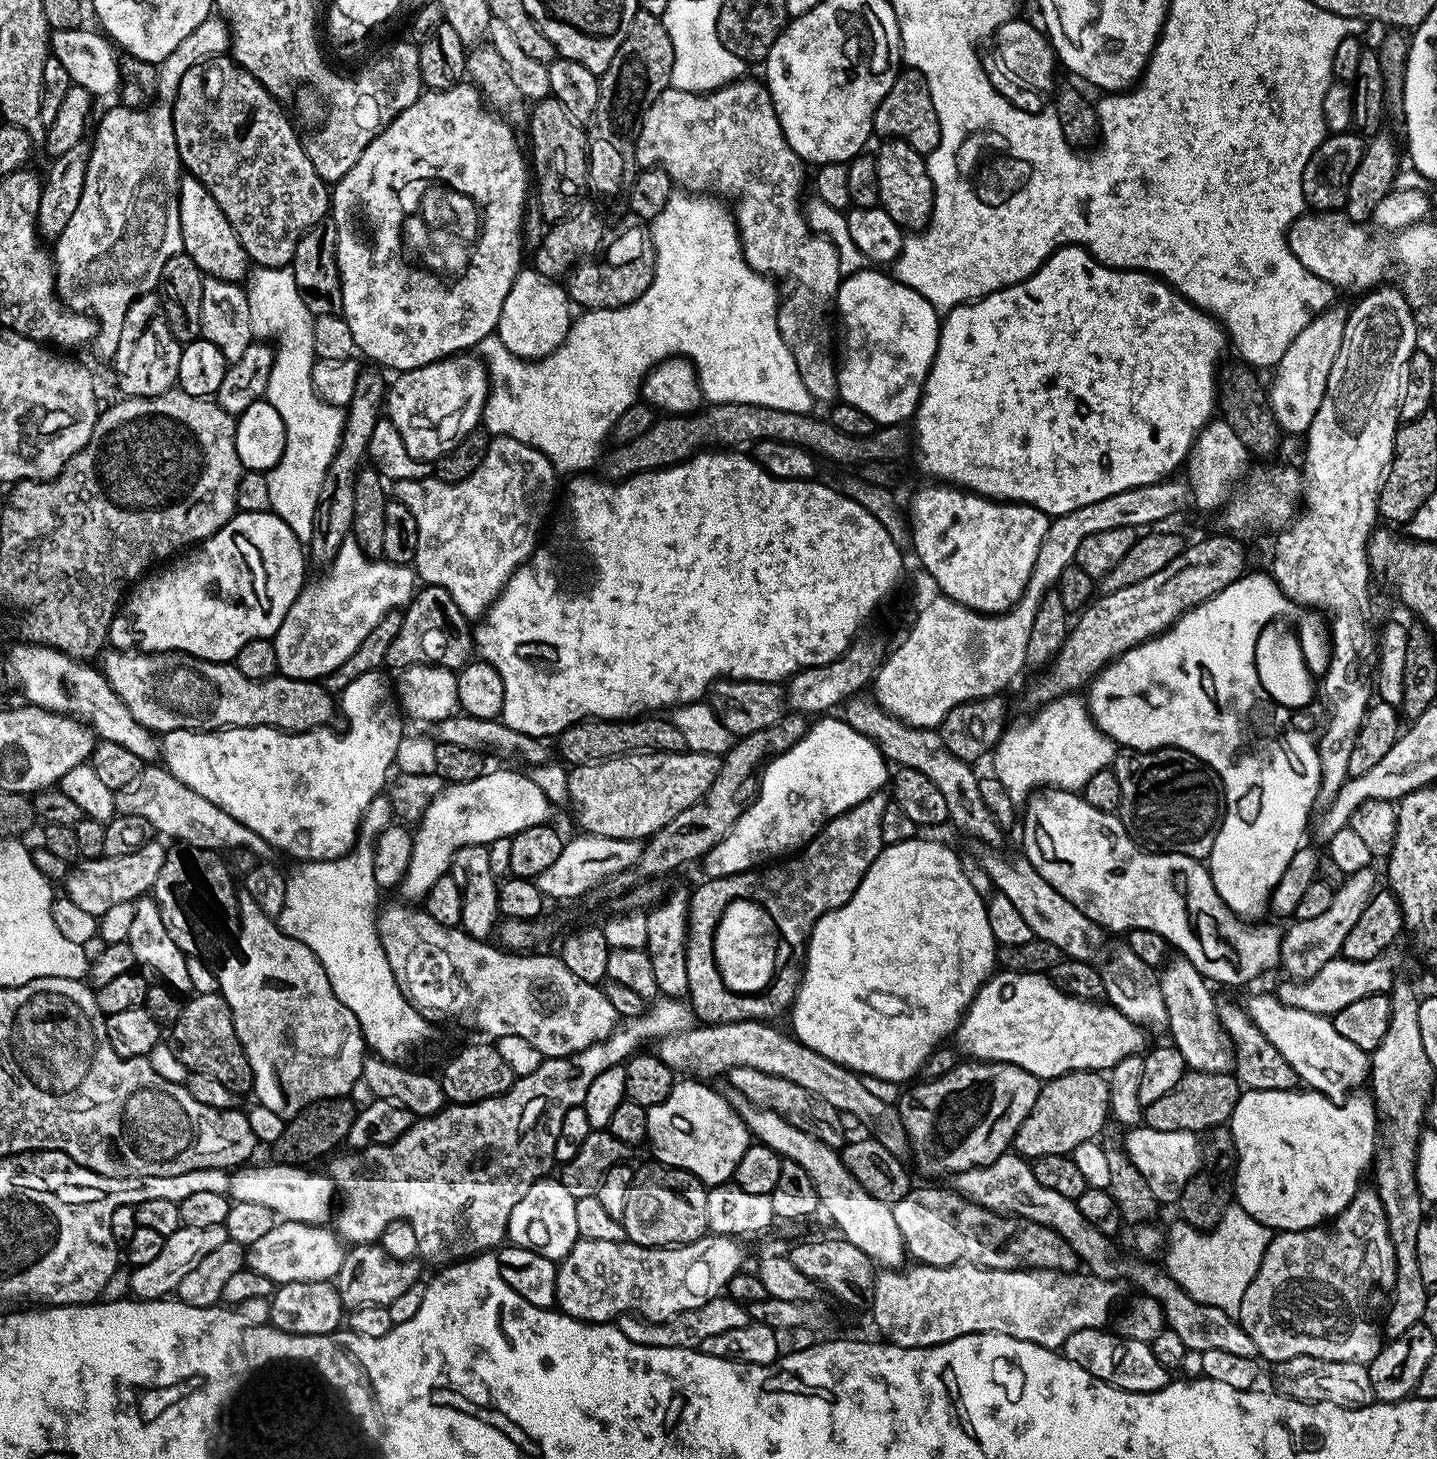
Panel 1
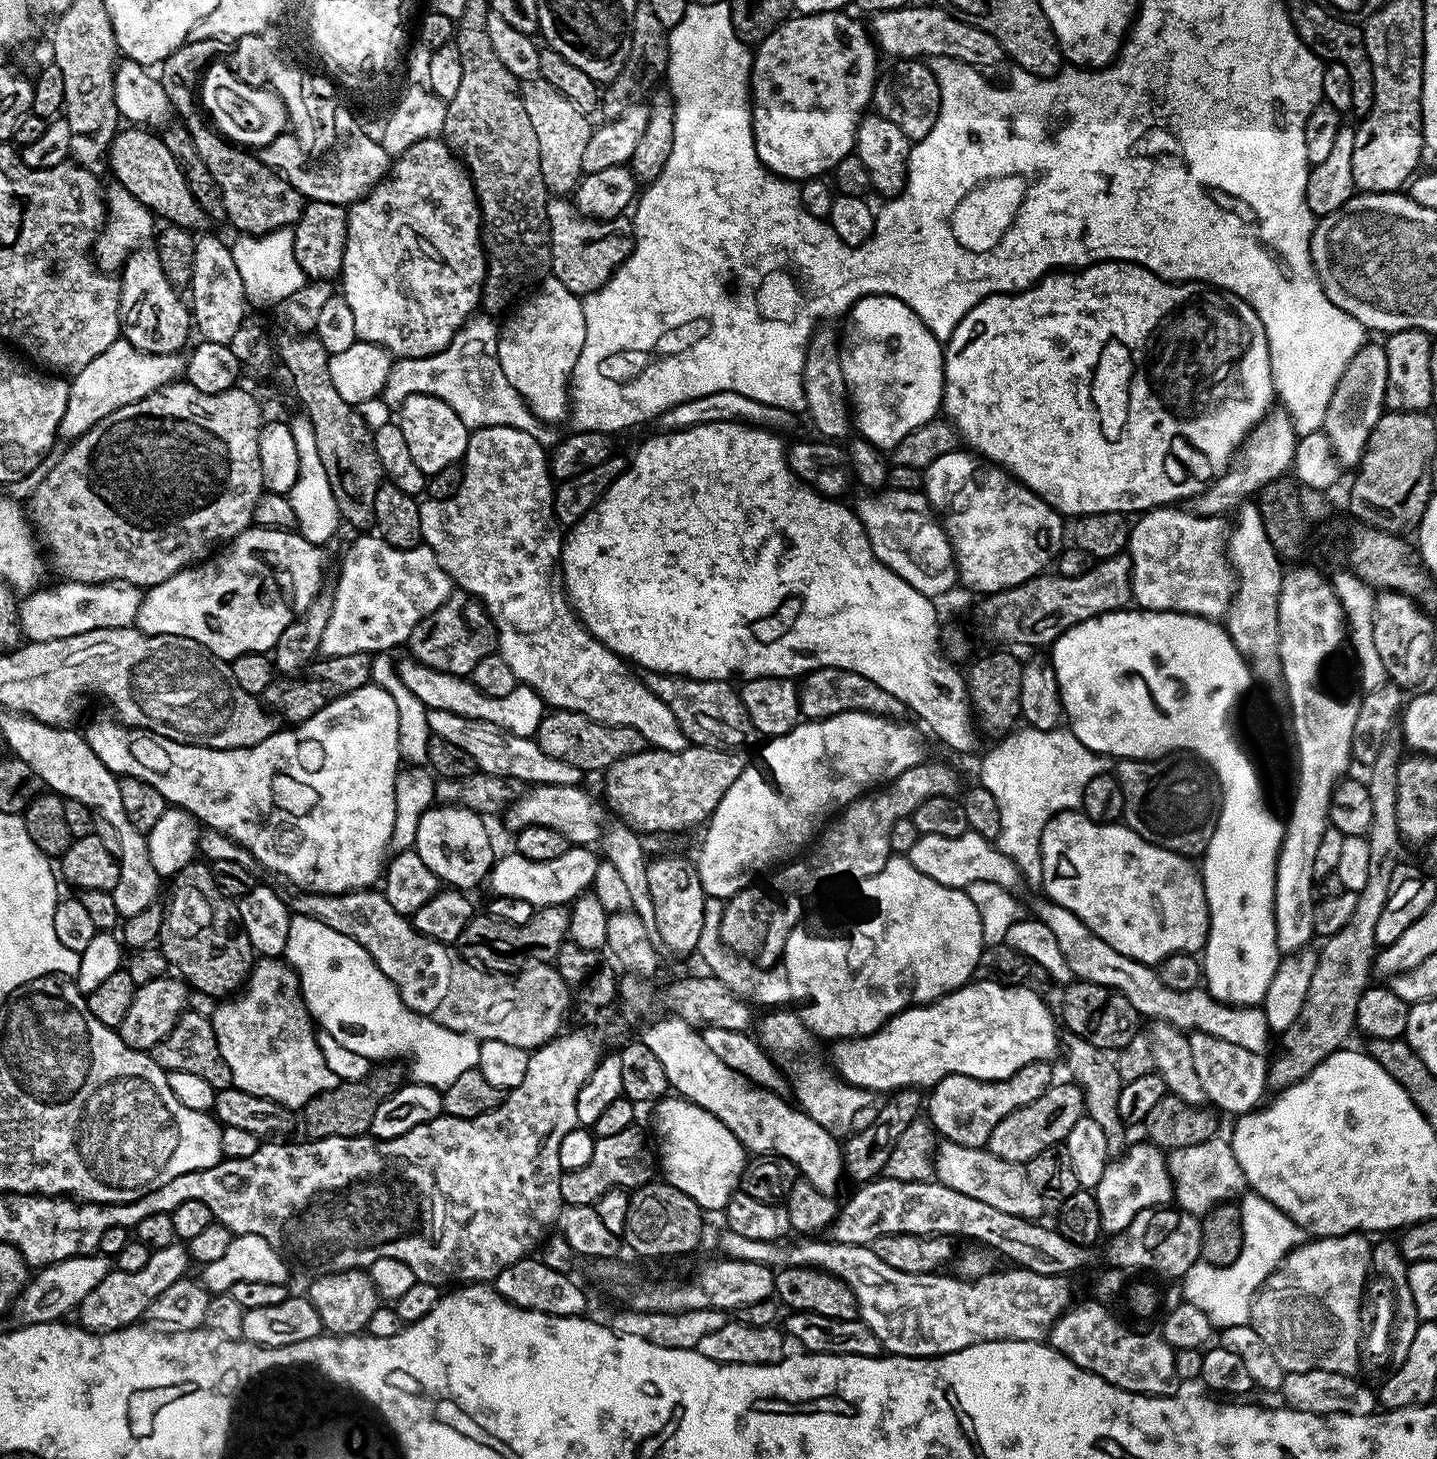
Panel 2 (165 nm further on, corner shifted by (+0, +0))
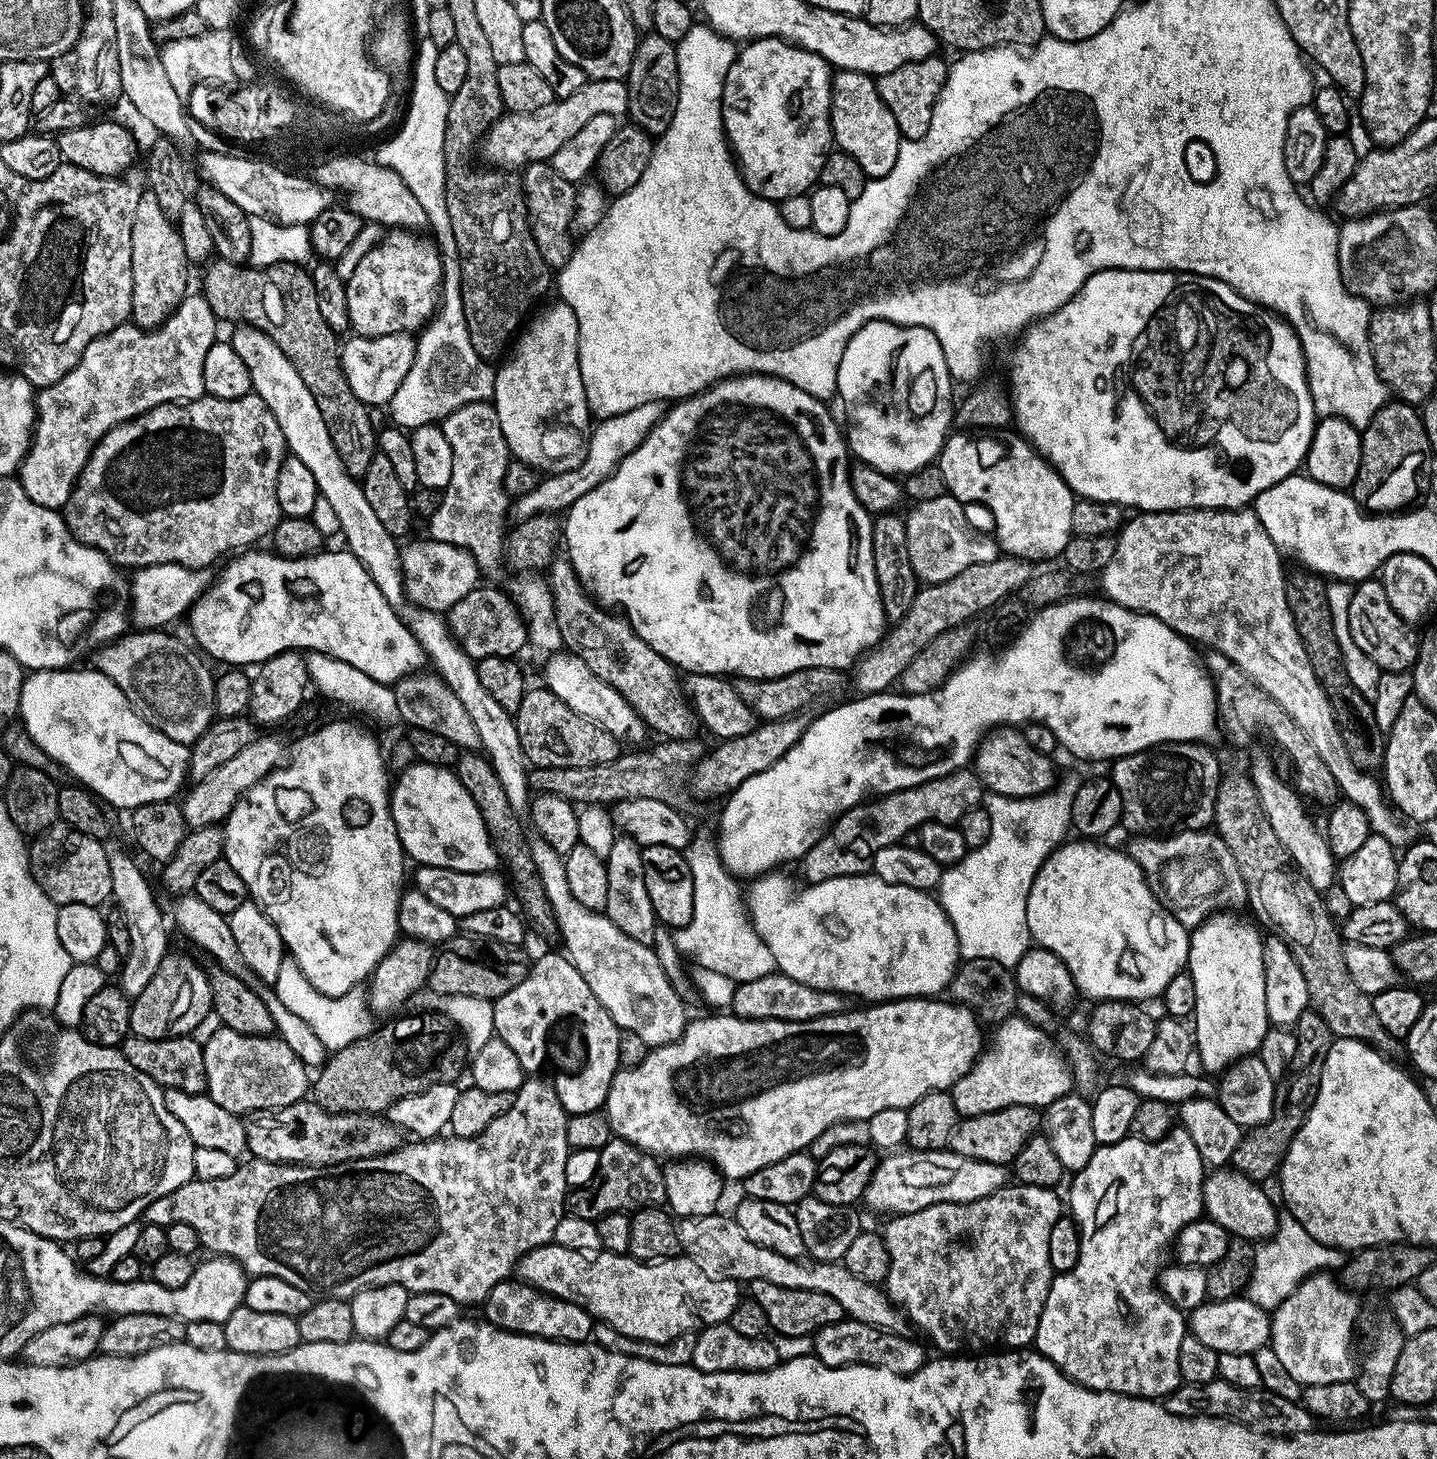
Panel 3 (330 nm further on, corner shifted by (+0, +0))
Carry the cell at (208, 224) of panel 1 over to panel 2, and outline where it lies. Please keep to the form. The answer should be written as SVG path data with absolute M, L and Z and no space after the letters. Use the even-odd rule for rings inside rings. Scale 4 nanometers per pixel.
M128 126L117 131L108 148L106 164L112 167L115 183L122 185L138 202L142 202L161 221L177 228L197 230L210 224L210 218L198 206L194 194L188 185L188 179L180 163L170 154L159 135L155 136L147 127ZM125 131L125 132L124 132ZM164 219L164 220L163 220Z

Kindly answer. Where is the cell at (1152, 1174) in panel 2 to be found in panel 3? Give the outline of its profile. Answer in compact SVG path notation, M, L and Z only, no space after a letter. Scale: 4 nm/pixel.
M1176 1126L1160 1140L1129 1138L1120 1140L1116 1144L1101 1144L1090 1158L1090 1162L1086 1162L1086 1166L1082 1166L1082 1170L1071 1177L1072 1189L1068 1192L1068 1200L1066 1196L1066 1204L1067 1207L1068 1204L1072 1207L1070 1215L1076 1221L1080 1231L1078 1266L1074 1266L1074 1270L1069 1272L1053 1275L1052 1285L1042 1310L1042 1318L1038 1322L1034 1348L1047 1360L1054 1362L1054 1366L1058 1366L1058 1370L1074 1382L1099 1392L1117 1392L1123 1396L1139 1396L1146 1400L1163 1398L1180 1387L1182 1381L1178 1370L1178 1346L1182 1346L1182 1338L1186 1335L1186 1316L1179 1307L1171 1303L1157 1284L1160 1271L1166 1264L1164 1255L1167 1252L1169 1255L1170 1245L1175 1241L1177 1234L1190 1222L1201 1219L1204 1212L1205 1175L1206 1165L1204 1159L1198 1154L1198 1146L1194 1146L1194 1138L1186 1134L1183 1126Z

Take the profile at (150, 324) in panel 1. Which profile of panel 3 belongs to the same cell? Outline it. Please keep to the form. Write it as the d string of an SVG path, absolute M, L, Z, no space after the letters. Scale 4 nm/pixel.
M151 190L141 191L138 211L134 214L132 231L132 315L131 323L140 328L159 328L177 306L189 295L188 267L190 261L182 246L180 229L158 206Z

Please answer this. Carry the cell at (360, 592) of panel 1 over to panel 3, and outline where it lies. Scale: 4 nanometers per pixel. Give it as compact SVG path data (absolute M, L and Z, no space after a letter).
M431 538L423 539L401 547L400 569L404 575L404 586L407 595L419 607L444 614L454 606L454 602L466 598L466 594L481 583L482 573L476 559L466 550Z

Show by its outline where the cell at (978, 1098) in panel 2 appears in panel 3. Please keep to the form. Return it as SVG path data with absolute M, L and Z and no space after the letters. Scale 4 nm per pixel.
M1019 1014L1009 1016L1006 1027L1008 1027L1008 1036L998 1037L996 1045L993 1048L991 1045L977 1060L976 1065L962 1078L958 1078L956 1084L952 1085L950 1091L954 1098L954 1106L958 1106L961 1117L990 1114L994 1110L1002 1110L1006 1106L1030 1106L1043 1110L1058 1098L1069 1095L1073 1091L1072 1070L1052 1032L1043 1032L1042 1029L1031 1024Z

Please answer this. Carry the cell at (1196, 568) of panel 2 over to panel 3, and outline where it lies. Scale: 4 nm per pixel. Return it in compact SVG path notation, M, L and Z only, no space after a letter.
M1251 507L1185 508L1174 512L1146 512L1133 516L1136 517L1133 520L1131 517L1121 527L1116 536L1116 549L1114 550L1114 558L1111 560L1110 566L1106 566L1106 570L1099 573L1098 581L1100 580L1101 586L1104 587L1103 595L1111 600L1113 604L1120 604L1132 612L1147 612L1149 616L1166 622L1166 626L1170 626L1179 636L1184 637L1185 640L1195 642L1197 645L1209 644L1207 646L1209 649L1221 652L1226 658L1230 658L1230 662L1234 666L1238 666L1238 670L1246 673L1259 688L1266 690L1266 694L1270 694L1270 698L1274 698L1274 702L1278 702L1278 706L1282 706L1282 710L1286 710L1286 714L1290 714L1290 718L1294 718L1294 722L1298 722L1298 726L1304 731L1306 738L1310 738L1310 743L1314 746L1314 750L1318 750L1322 762L1326 762L1326 766L1330 766L1330 774L1334 774L1343 799L1354 802L1356 806L1364 811L1373 833L1386 838L1386 842L1390 842L1393 846L1403 845L1409 839L1409 837L1407 838L1408 832L1400 825L1402 823L1401 817L1397 815L1393 805L1386 799L1386 792L1382 787L1381 781L1377 777L1375 780L1372 777L1375 775L1371 771L1358 767L1346 750L1344 734L1340 731L1340 723L1336 721L1336 715L1330 706L1330 698L1326 698L1326 690L1322 690L1322 686L1318 682L1318 677L1314 675L1314 670L1310 666L1310 658L1306 658L1306 646L1302 646L1302 638L1298 638L1298 626L1294 626L1294 614L1290 614L1288 576L1286 575L1286 571L1284 572L1283 562L1280 561L1282 559L1282 553L1270 538L1270 534L1266 534L1262 522L1258 522L1255 511Z

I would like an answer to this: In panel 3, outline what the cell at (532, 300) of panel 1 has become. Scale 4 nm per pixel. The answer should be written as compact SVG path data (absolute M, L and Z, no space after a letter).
M561 300L555 303L544 310L539 309L519 333L501 363L502 368L495 371L495 394L492 399L509 453L549 475L565 473L585 461L592 429L592 415L586 402L577 356L578 322L568 304Z

